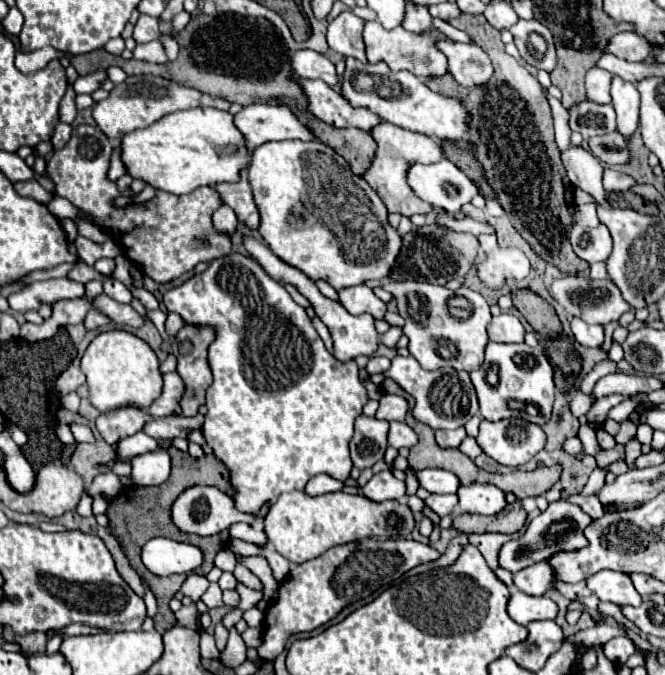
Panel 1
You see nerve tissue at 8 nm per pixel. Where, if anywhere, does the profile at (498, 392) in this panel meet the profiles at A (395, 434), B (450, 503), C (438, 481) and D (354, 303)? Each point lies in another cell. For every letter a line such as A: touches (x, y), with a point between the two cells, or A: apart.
A: apart
B: apart
C: apart
D: apart

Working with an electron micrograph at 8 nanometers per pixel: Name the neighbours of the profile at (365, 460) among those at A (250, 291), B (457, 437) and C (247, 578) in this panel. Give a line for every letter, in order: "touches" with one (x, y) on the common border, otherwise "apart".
A: touches (350, 442)
B: apart
C: apart

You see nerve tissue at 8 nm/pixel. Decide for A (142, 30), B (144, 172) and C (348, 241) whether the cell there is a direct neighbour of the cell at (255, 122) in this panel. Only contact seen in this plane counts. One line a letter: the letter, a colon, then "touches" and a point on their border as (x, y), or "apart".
A: apart
B: touches (242, 133)
C: touches (284, 139)

